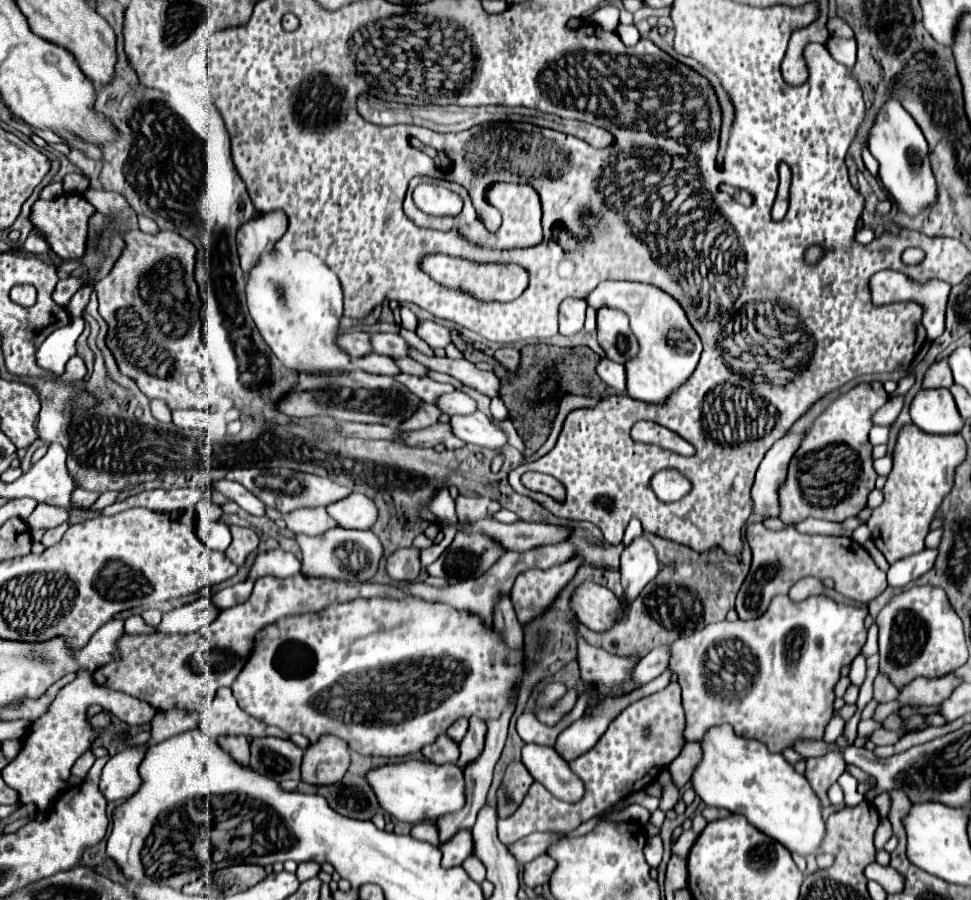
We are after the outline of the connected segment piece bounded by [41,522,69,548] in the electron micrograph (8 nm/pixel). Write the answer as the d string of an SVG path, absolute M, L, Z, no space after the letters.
M63 522L63 524L59 524L59 526L55 526L55 528L51 528L51 530L47 530L45 534L43 534L43 544L49 548L49 546L53 546L53 544L57 544L59 540L61 540L61 536L67 532L67 528L69 528L69 522Z

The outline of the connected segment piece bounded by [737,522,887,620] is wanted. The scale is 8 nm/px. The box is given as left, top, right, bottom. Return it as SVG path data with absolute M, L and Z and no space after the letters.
M763 522L747 526L747 542L753 552L751 572L737 594L737 614L741 620L755 620L763 616L775 596L787 594L789 588L801 578L831 578L835 590L845 598L871 602L885 588L885 572L877 568L869 552L851 538L843 536L811 536L797 530L795 524L785 526L783 530L769 530Z

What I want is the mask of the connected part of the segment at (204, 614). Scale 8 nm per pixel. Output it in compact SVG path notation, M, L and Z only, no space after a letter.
M197 598L195 602L165 612L161 624L157 626L157 632L161 634L197 632L199 628L207 626L217 616L217 612L219 610L211 604L209 598Z

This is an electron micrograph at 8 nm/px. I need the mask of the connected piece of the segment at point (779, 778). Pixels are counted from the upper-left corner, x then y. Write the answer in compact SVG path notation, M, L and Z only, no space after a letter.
M727 724L711 728L709 736L703 738L701 744L703 744L703 760L695 768L695 772L691 776L691 782L693 782L695 792L699 794L699 798L707 806L725 808L729 812L745 816L749 824L753 824L757 830L761 830L769 838L775 838L777 842L781 842L789 852L797 852L801 856L819 856L819 854L823 854L821 852L821 842L823 842L823 836L827 834L827 828L825 828L825 820L821 816L821 810L823 810L821 800L811 790L805 774L799 774L783 758L783 754L769 752L767 746L759 740L735 736L731 726L727 726Z

